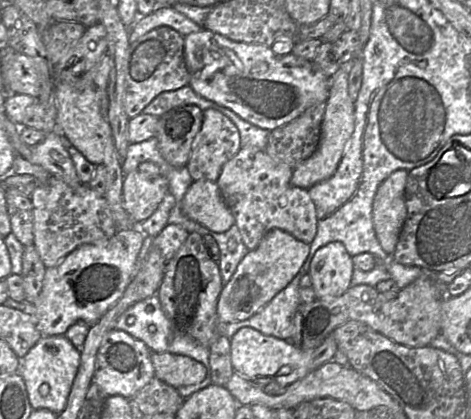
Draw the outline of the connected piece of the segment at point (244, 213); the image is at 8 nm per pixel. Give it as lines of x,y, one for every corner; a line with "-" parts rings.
241,148
223,166
216,183
249,251
256,249
264,236
274,229
286,231
309,245
314,240
317,232
315,206
308,190
292,184
293,170
273,160
265,150
253,148

